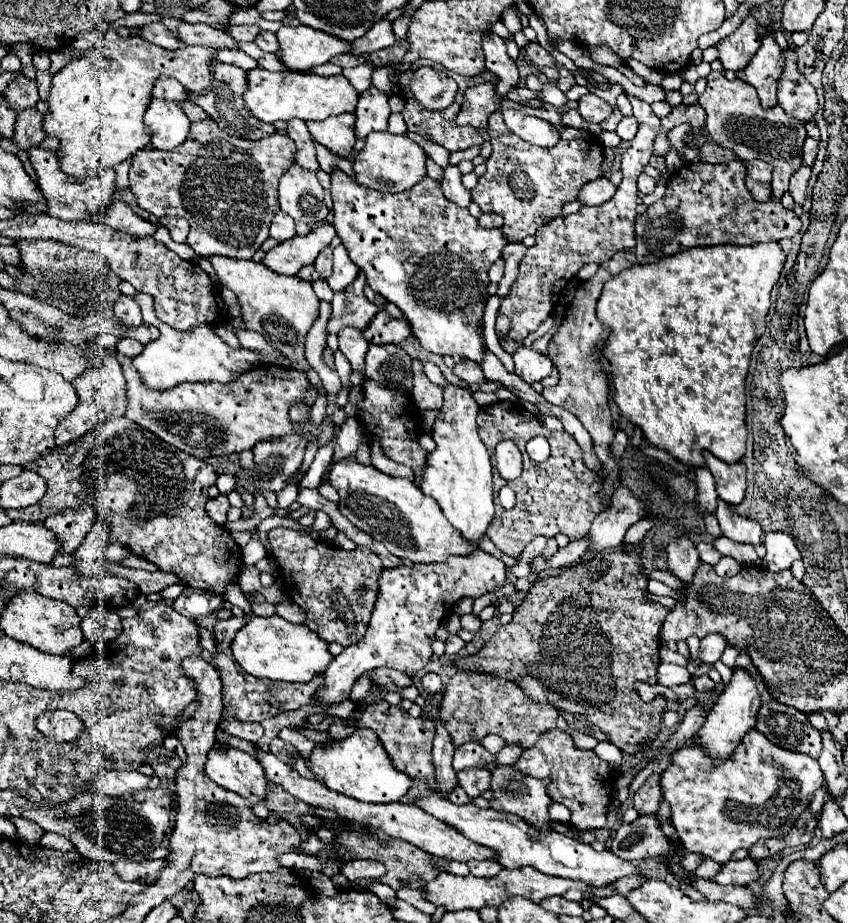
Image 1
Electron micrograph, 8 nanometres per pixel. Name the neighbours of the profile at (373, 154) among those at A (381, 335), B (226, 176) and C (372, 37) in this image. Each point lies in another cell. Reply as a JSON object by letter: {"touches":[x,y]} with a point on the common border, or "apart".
{"A":"apart","B":"apart","C":"apart"}

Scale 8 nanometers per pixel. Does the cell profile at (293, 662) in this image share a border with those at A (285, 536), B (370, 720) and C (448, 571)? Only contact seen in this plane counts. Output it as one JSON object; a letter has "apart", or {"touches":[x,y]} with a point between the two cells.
{"A":{"touches":[317,633]},"B":"apart","C":{"touches":[327,665]}}

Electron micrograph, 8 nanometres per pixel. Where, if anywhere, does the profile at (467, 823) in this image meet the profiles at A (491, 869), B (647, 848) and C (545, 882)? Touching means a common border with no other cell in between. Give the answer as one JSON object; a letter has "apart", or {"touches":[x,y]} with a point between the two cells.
{"A":{"touches":[500,862]},"B":{"touches":[618,856]},"C":{"touches":[550,874]}}

